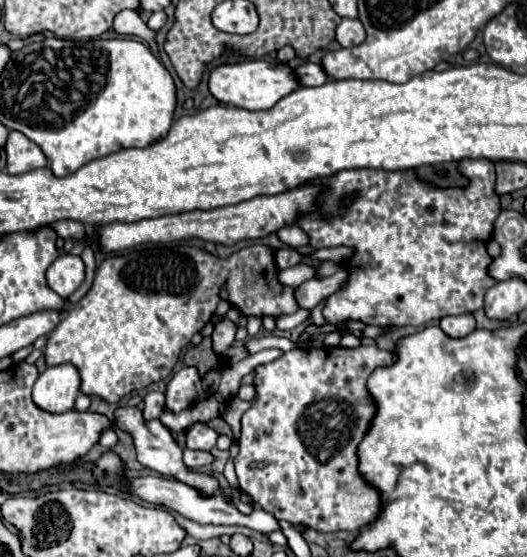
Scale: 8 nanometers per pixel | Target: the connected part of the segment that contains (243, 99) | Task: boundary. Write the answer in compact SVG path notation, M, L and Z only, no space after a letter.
M243 61L235 65L219 65L209 75L209 91L227 105L243 107L249 111L271 109L279 99L289 95L291 91L299 89L301 83L297 81L297 73L287 63L269 63L269 61Z

